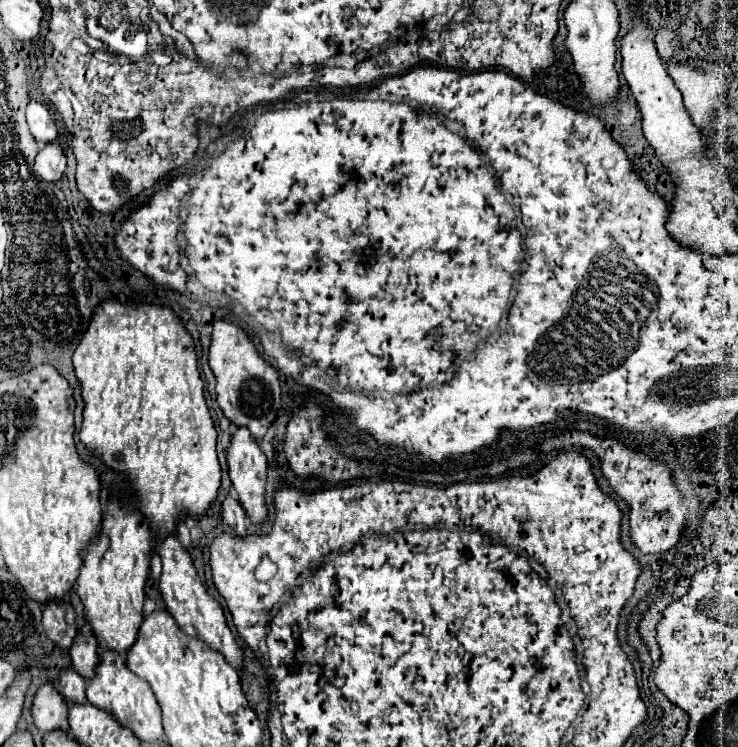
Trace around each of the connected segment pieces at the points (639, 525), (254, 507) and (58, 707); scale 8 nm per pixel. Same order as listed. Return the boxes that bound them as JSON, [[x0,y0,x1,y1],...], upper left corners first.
[[542,429,688,553],[226,427,266,523],[32,681,68,731]]

